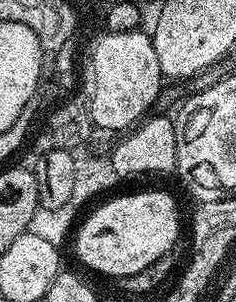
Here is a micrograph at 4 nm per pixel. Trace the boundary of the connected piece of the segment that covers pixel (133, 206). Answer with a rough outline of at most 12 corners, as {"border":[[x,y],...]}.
{"border":[[122,194],[82,218],[79,260],[121,280],[175,249],[178,202]]}

